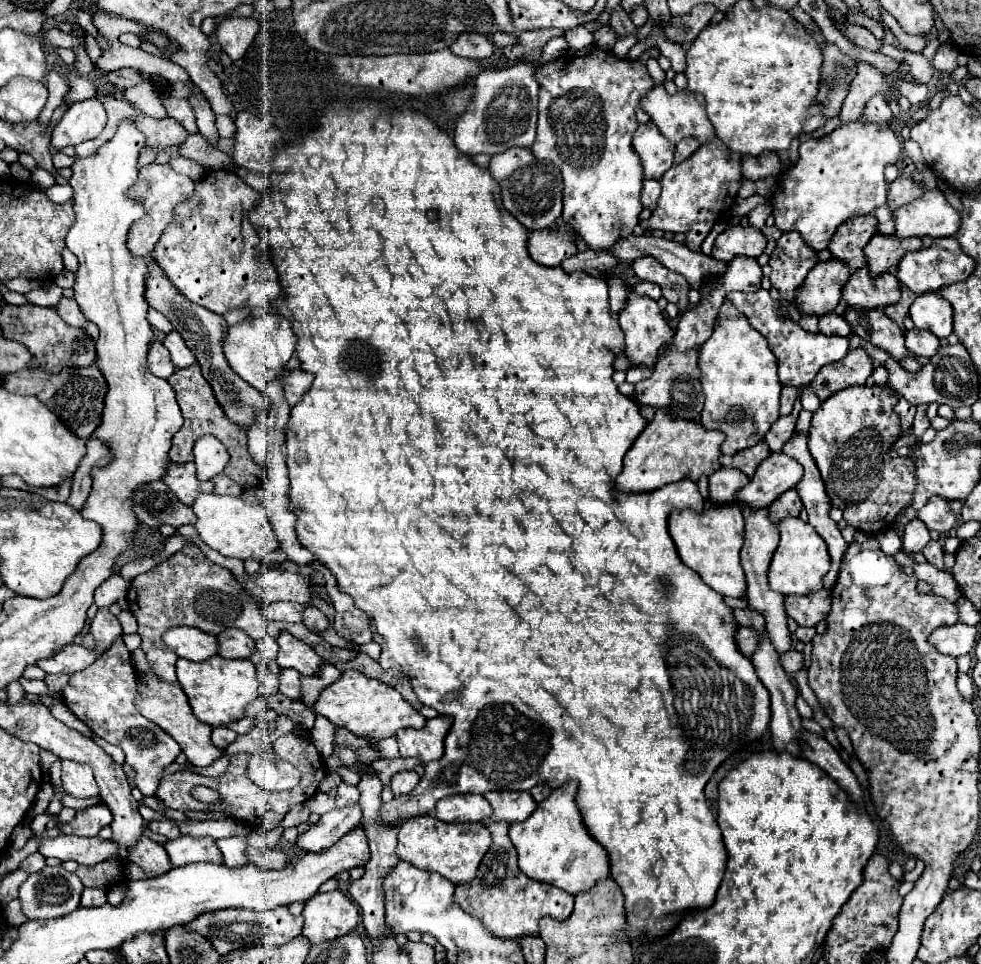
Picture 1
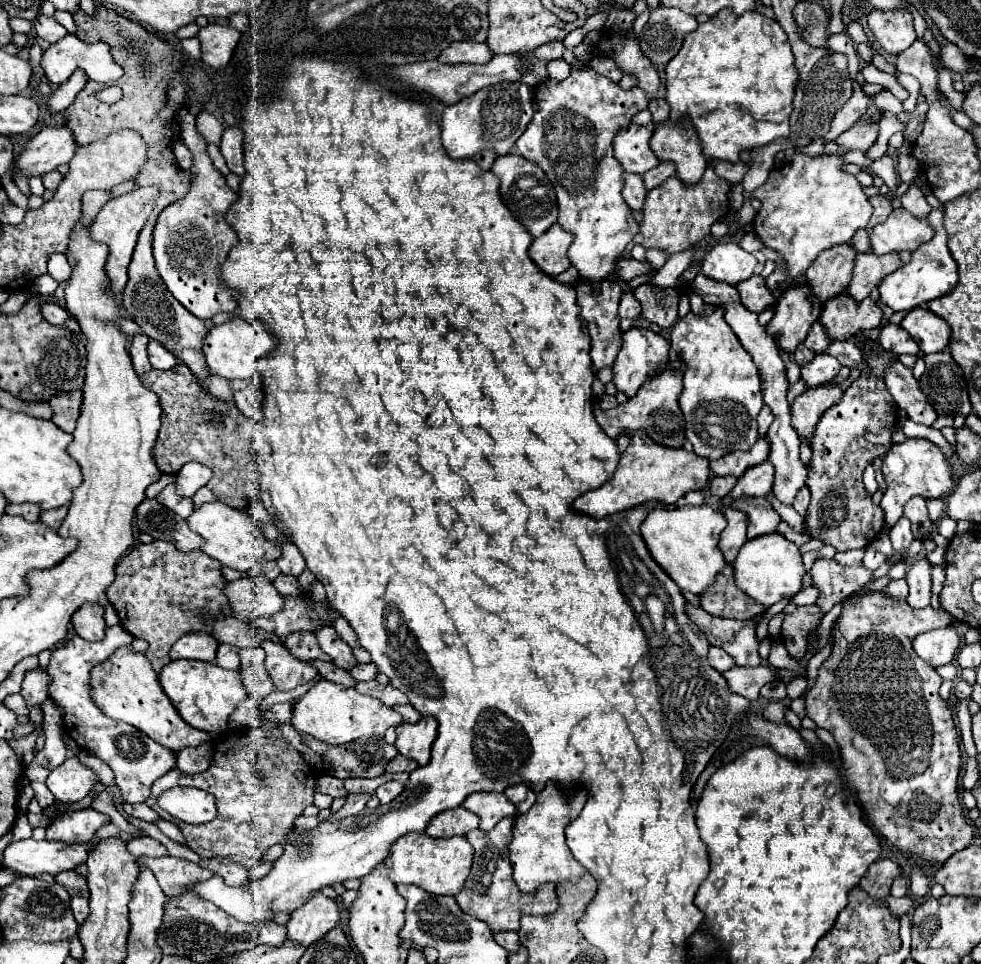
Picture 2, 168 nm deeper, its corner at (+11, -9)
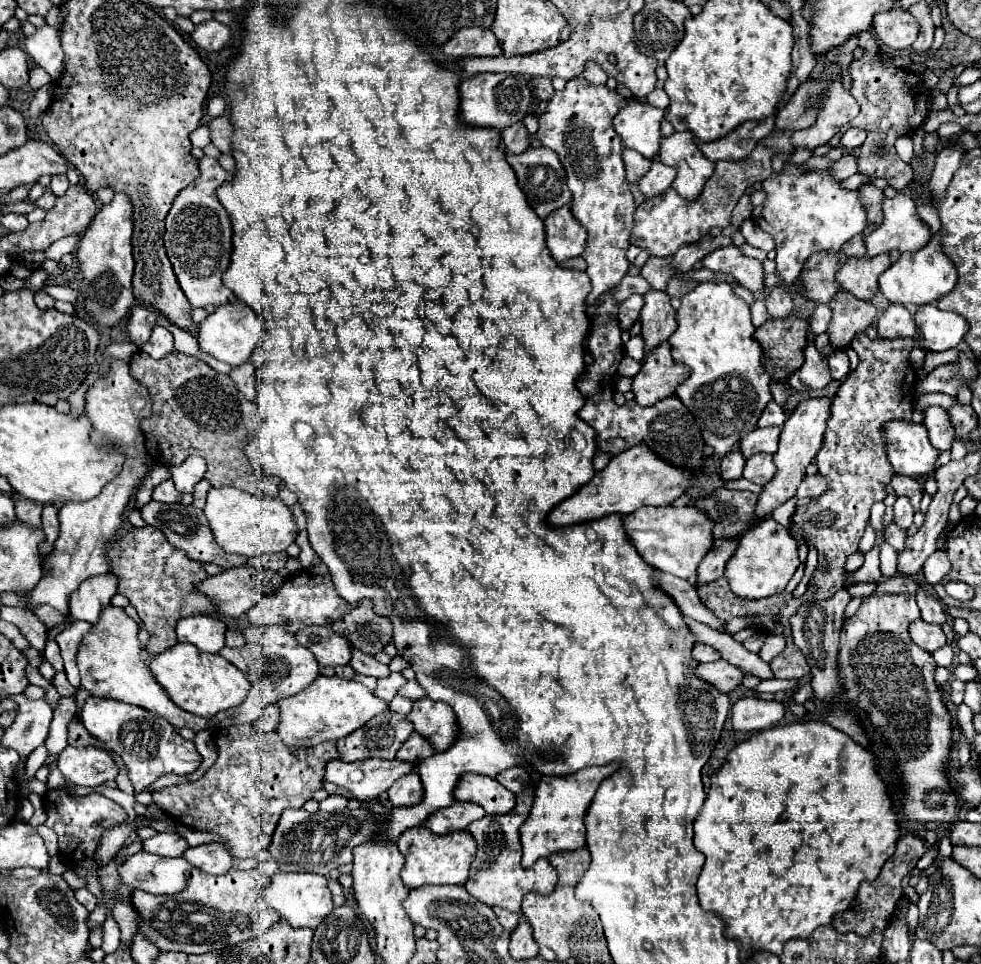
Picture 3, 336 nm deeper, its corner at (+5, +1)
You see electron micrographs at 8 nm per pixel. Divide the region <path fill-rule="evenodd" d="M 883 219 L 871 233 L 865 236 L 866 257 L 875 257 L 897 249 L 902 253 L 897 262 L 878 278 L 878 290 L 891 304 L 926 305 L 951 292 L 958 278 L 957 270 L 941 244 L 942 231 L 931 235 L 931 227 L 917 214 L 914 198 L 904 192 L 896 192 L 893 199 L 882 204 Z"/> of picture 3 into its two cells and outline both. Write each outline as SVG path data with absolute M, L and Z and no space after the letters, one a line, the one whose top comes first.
M896 192L893 199L886 198L882 204L883 219L871 233L865 236L866 257L875 257L897 249L900 253L918 251L931 240L931 227L917 214L914 198L904 192Z
M938 230L918 251L903 252L899 260L892 262L878 278L878 290L891 304L926 305L936 302L936 299L951 292L955 287L958 273L949 255L945 254L941 236L942 231Z

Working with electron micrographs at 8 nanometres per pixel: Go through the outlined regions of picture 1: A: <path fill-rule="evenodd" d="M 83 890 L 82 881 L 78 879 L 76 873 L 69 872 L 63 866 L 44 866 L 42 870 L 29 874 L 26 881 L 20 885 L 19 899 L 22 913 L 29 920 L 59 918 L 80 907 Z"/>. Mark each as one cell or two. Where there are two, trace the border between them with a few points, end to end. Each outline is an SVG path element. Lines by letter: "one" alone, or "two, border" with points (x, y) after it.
A: one

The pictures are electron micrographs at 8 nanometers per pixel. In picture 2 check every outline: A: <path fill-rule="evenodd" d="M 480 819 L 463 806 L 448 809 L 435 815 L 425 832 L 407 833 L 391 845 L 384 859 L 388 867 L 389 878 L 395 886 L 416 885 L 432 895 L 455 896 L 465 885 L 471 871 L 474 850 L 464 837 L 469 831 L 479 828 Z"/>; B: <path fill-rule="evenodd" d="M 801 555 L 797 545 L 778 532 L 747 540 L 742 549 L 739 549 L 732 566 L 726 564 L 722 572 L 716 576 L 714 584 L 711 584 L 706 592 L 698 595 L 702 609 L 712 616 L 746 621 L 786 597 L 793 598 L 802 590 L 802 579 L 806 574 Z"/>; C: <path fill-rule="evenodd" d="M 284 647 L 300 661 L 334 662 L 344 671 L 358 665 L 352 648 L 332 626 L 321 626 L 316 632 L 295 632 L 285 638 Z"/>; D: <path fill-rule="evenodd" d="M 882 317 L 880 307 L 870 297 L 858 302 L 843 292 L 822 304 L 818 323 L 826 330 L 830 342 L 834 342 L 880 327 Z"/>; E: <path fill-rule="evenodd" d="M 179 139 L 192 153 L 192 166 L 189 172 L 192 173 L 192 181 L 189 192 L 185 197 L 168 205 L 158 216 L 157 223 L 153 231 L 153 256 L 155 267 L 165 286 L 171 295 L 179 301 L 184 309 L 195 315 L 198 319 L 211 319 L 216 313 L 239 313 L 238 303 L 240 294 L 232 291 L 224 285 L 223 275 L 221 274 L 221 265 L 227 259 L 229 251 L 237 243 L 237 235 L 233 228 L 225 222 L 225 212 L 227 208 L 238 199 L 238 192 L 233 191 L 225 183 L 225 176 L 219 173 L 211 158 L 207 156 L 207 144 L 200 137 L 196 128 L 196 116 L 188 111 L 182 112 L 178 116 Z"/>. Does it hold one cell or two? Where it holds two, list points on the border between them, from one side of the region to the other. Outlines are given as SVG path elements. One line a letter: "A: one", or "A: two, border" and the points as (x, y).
A: two, border (423, 832), (432, 837), (463, 836)
B: two, border (732, 566), (734, 584), (765, 608)
C: two, border (314, 632), (313, 635), (316, 641), (333, 661)
D: one
E: one

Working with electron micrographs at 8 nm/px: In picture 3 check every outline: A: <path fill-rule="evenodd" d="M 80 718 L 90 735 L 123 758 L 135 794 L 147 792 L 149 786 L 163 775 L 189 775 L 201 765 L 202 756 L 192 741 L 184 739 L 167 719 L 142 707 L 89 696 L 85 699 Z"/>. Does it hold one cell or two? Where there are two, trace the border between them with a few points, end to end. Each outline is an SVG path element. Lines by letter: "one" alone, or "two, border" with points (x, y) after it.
A: one

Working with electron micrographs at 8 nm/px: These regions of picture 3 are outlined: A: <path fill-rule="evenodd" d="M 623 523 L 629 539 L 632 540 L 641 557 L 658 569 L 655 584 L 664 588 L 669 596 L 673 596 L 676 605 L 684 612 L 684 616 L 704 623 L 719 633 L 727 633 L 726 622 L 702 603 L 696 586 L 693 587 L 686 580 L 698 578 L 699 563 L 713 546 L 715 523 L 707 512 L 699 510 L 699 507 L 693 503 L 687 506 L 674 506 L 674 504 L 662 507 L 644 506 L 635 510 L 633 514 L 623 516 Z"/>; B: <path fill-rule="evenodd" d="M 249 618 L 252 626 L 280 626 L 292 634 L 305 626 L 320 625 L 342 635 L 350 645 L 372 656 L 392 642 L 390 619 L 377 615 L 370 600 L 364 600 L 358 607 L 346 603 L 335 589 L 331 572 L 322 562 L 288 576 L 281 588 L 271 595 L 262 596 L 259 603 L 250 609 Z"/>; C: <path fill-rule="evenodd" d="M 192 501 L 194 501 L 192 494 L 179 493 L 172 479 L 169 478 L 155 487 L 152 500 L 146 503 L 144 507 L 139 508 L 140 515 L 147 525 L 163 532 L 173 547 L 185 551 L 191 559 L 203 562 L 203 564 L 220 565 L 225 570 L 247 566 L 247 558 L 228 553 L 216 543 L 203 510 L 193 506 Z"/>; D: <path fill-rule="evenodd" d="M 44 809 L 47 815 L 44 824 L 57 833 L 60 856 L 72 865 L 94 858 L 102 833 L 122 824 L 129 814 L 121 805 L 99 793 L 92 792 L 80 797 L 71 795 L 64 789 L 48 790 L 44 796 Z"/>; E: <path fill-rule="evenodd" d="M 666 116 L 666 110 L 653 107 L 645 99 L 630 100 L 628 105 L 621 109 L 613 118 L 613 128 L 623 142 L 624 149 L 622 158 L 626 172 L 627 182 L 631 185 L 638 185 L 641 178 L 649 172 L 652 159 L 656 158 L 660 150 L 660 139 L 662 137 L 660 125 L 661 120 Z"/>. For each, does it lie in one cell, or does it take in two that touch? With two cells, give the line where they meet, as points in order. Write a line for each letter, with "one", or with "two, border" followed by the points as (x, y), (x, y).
A: two, border (658, 571), (668, 571), (685, 579)
B: one
C: two, border (152, 500), (172, 502), (191, 504)
D: one
E: two, border (624, 148), (637, 150), (651, 160)

